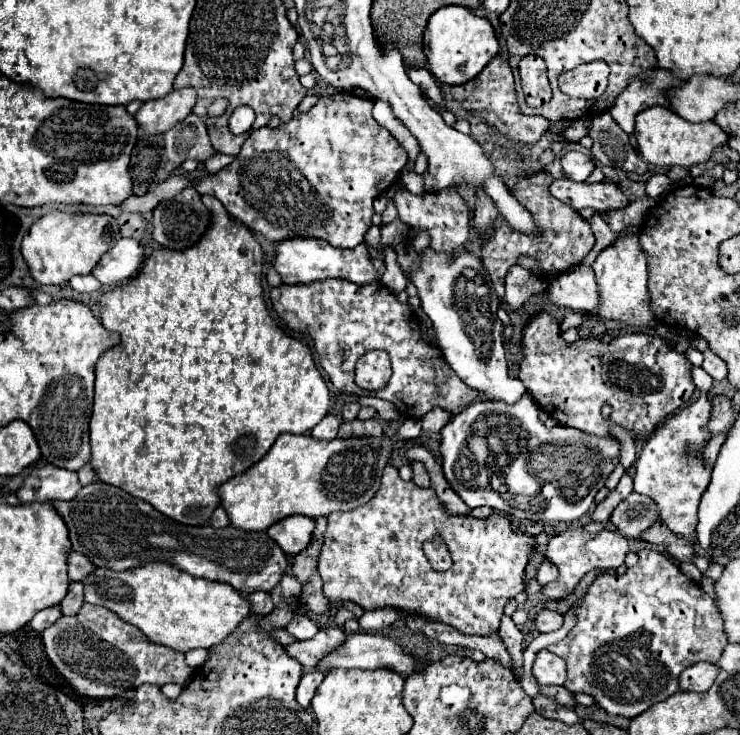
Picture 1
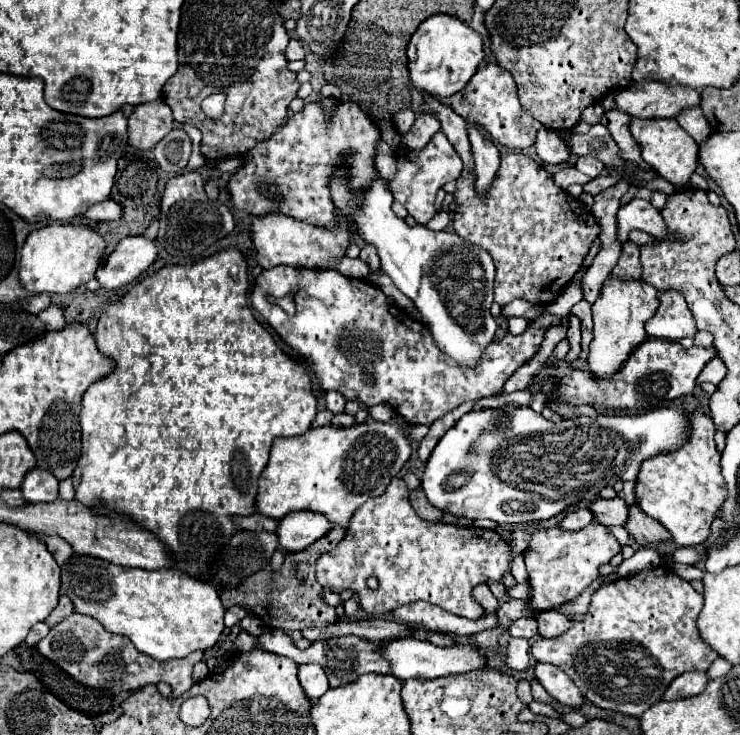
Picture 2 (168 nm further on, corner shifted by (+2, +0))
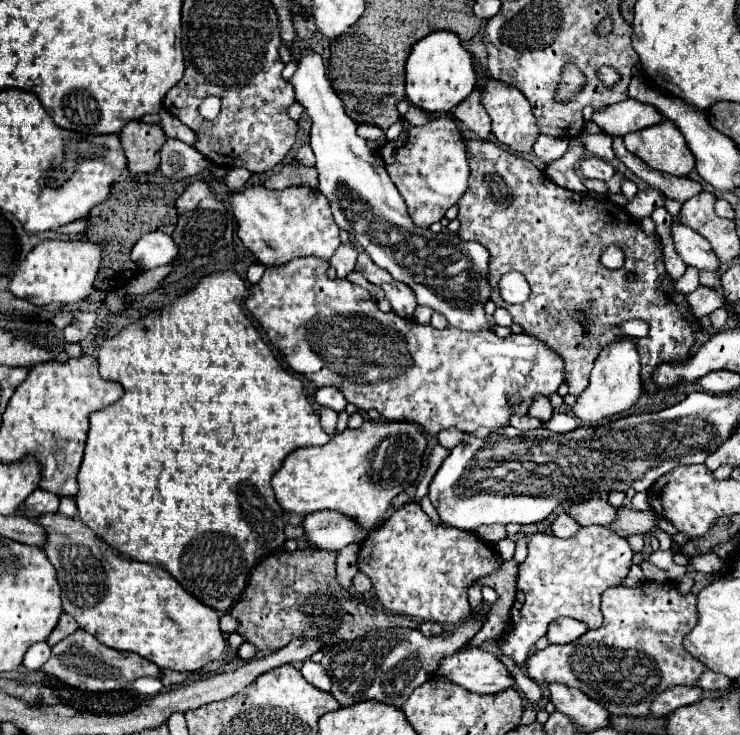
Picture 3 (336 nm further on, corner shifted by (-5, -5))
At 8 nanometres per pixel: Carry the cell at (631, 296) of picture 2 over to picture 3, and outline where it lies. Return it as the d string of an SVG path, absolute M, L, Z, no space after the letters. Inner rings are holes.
M622 336L622 338L606 344L594 362L594 368L590 374L590 384L578 396L578 402L572 408L572 412L586 424L596 424L598 420L602 420L606 416L614 416L614 414L628 410L630 406L636 404L638 396L642 394L640 368L642 366L640 366L640 352L638 352L636 340Z

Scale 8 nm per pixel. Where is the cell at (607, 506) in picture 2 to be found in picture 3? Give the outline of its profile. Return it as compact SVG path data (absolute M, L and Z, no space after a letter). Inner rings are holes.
M592 498L582 504L574 504L568 514L572 514L582 526L590 524L612 524L618 518L618 508L614 508L608 500L602 498Z

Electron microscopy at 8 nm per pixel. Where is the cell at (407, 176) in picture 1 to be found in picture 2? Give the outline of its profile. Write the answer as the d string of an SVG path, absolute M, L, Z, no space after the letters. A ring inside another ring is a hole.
M411 109L401 110L393 116L395 127L401 135L404 135L410 129L414 120L415 114Z

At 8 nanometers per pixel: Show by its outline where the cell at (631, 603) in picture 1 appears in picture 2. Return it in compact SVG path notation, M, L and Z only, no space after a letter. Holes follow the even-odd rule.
M663 567L645 569L631 577L621 577L595 591L585 621L575 621L561 637L537 637L531 645L531 655L537 663L557 665L581 689L581 693L597 707L641 717L651 705L661 701L669 683L685 671L707 671L717 659L717 653L705 645L697 631L697 615L703 607L703 595L689 581L677 577Z

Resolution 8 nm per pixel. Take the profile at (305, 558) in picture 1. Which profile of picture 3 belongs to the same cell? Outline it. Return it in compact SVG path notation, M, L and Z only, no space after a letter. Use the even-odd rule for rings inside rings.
M316 548L294 550L290 554L286 554L284 550L278 550L262 558L256 564L240 600L230 610L230 614L240 622L238 632L248 642L252 642L258 650L278 650L278 648L284 648L294 638L318 638L326 644L338 644L344 640L360 638L362 634L370 630L396 628L396 626L416 628L416 622L408 616L392 616L390 612L384 612L380 608L372 610L370 606L362 606L360 600L352 598L348 592L340 588L340 584L336 582L334 566L336 566L336 552L326 552L326 550L316 550Z

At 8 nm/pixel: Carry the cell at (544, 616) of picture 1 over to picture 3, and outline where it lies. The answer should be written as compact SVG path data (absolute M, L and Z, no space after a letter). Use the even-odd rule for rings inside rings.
M560 618L560 620L552 622L546 638L550 640L550 644L568 644L568 642L574 642L576 638L580 638L586 630L588 630L588 626L580 624L578 620Z

